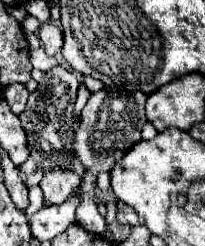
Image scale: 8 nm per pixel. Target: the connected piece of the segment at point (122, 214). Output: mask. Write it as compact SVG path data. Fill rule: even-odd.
M117 202L117 208L119 208L119 214L117 214L117 220L121 224L129 224L129 226L135 226L135 224L143 224L143 220L135 214L133 208L129 208L127 204L121 204Z

